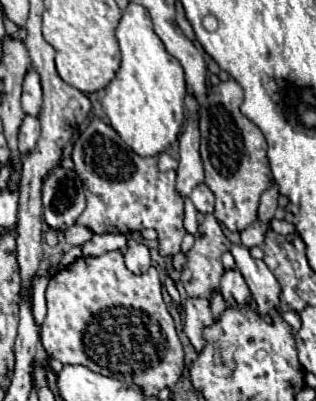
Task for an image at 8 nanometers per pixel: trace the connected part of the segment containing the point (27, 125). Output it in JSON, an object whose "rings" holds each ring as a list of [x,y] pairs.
{"rings":[[[24,115],[20,131],[18,131],[18,149],[28,155],[28,151],[34,149],[34,143],[38,141],[38,127],[40,121],[34,115]]]}

